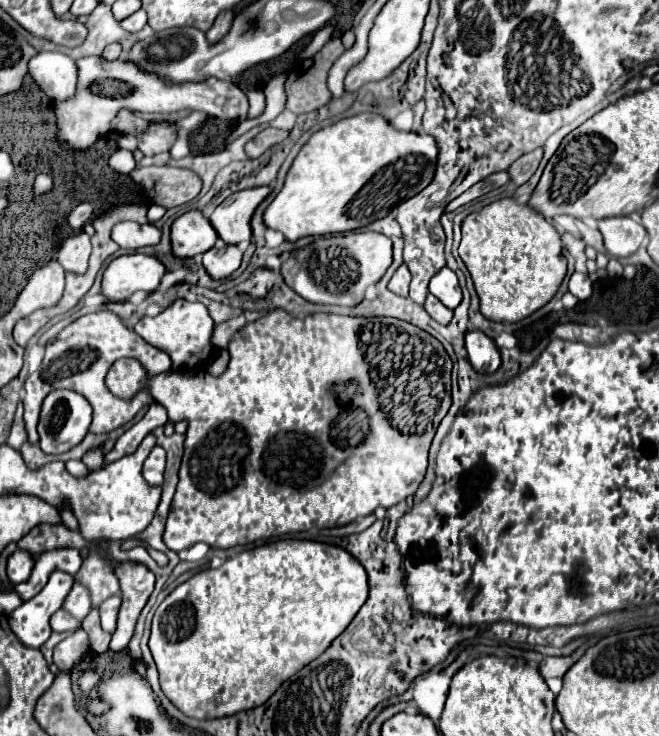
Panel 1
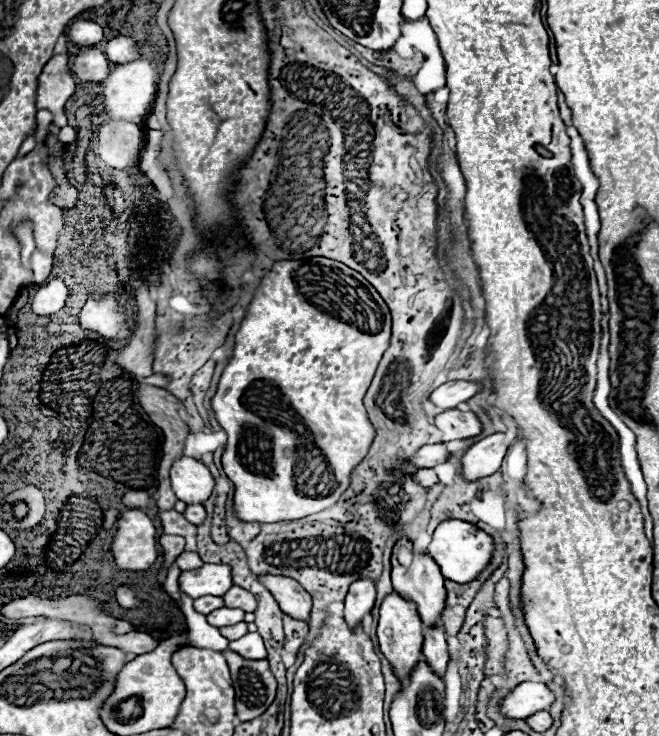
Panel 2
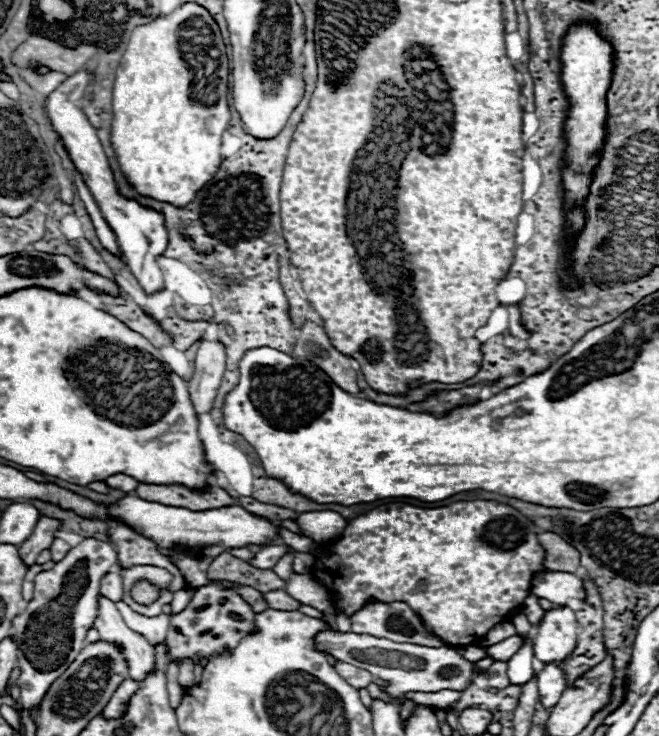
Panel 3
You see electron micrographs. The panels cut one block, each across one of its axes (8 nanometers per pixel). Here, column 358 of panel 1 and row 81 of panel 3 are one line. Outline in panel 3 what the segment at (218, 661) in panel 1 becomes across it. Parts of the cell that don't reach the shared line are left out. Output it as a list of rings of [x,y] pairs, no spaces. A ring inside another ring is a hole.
[[[582,24],[572,26],[564,36],[562,46],[562,82],[566,96],[572,102],[572,110],[566,120],[566,138],[568,138],[568,166],[564,170],[564,188],[566,202],[580,202],[588,194],[590,170],[596,166],[596,158],[592,156],[604,136],[604,118],[606,118],[606,90],[612,78],[612,46],[598,38],[594,28]]]

